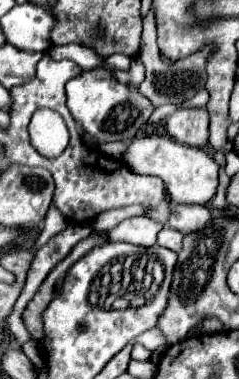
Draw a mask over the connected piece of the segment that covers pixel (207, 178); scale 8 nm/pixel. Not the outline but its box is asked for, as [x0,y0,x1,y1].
[123,136,217,206]

